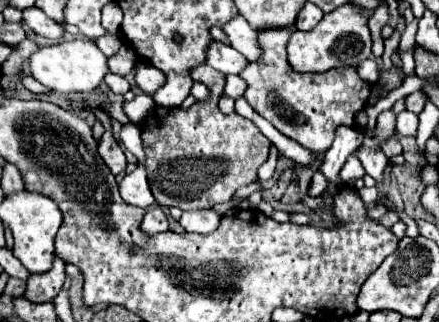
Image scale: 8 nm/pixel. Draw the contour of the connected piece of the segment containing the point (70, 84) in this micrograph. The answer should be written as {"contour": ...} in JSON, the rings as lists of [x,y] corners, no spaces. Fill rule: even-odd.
{"contour":[[[75,37],[49,47],[41,47],[35,55],[31,55],[29,71],[39,83],[43,83],[45,87],[57,93],[89,93],[109,73],[109,65],[107,65],[107,57],[99,51],[95,41]]]}

